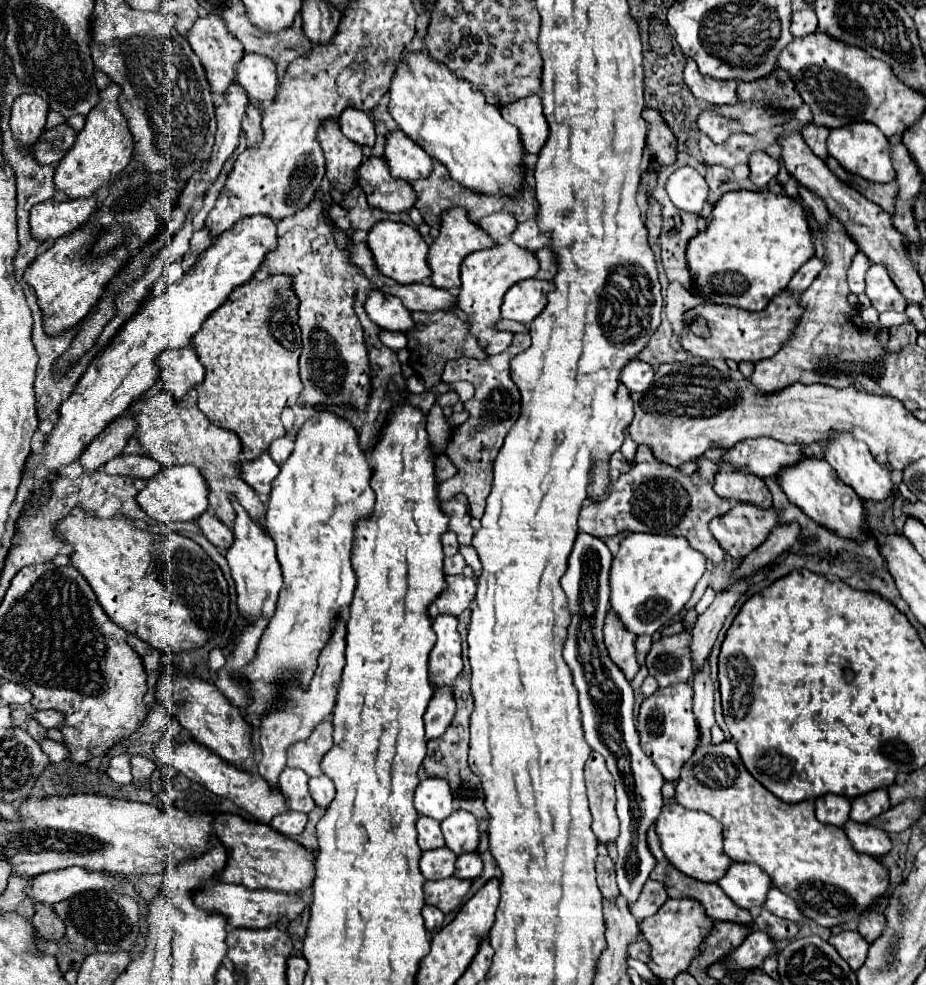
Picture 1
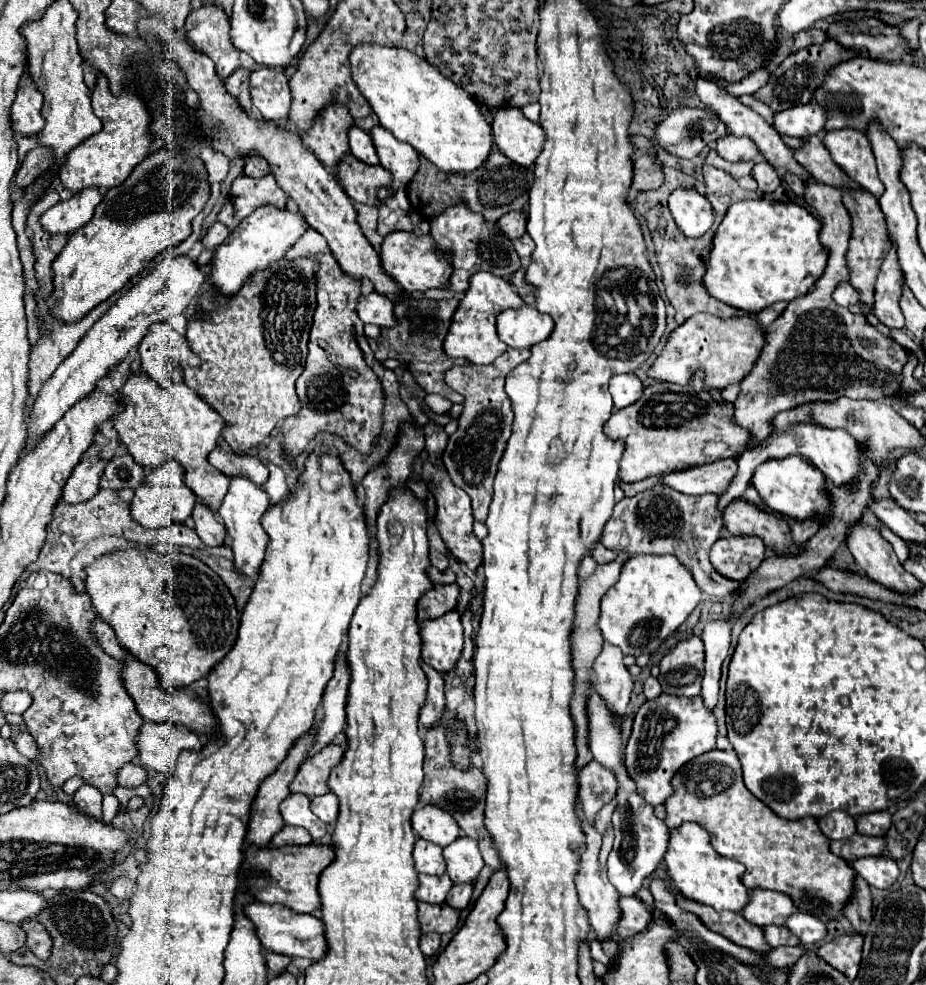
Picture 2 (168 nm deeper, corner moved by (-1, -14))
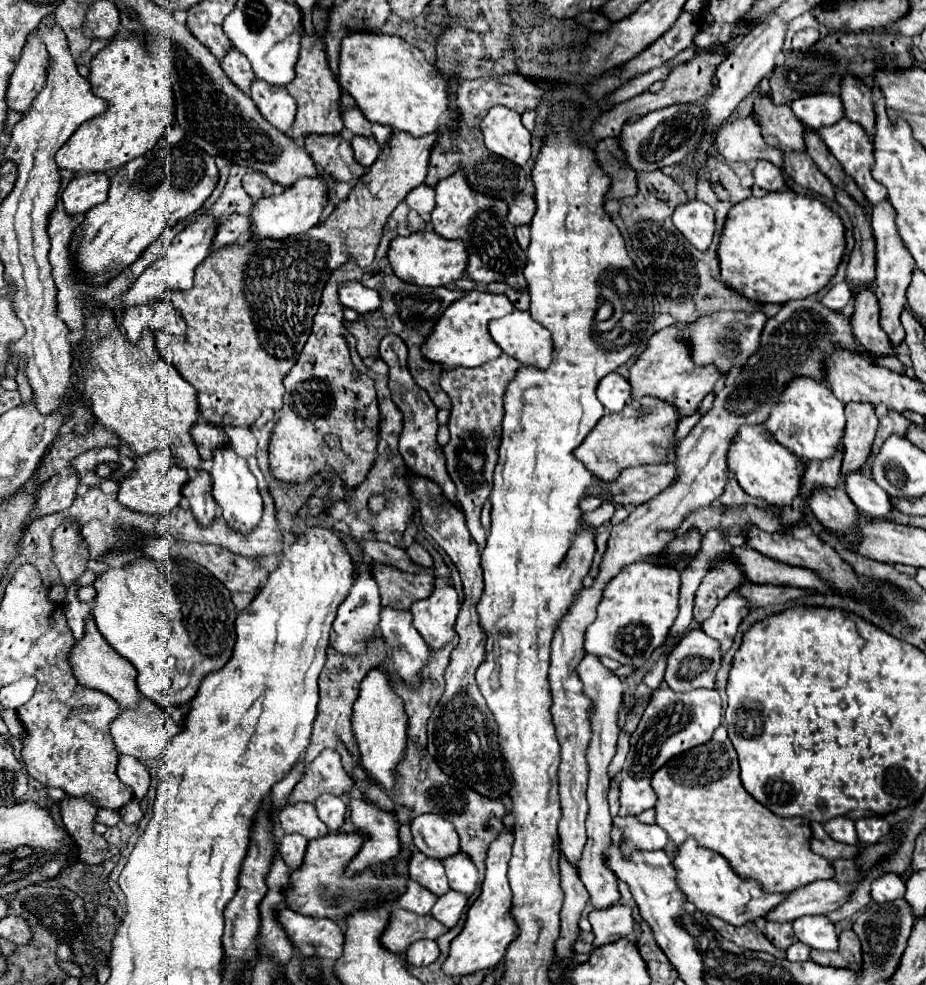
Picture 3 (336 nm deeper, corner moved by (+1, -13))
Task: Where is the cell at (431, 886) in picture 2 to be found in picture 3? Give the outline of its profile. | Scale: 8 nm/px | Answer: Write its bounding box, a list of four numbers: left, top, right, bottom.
[398,883,436,915]

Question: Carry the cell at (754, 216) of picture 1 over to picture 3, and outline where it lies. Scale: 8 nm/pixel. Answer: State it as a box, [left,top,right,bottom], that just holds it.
[718,161,846,303]

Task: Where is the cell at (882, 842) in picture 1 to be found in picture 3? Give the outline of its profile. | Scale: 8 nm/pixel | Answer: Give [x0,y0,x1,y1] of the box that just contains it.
[872,875,906,903]

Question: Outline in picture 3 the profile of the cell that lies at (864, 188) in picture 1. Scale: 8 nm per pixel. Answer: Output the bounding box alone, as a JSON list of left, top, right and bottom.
[754,93,804,151]

